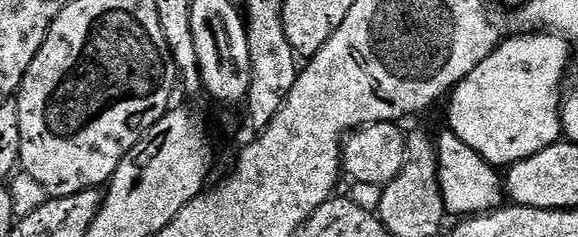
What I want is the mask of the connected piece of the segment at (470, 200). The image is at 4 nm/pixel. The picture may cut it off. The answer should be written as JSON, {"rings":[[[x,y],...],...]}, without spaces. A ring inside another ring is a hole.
{"rings":[[[444,128],[440,135],[437,133],[434,141],[445,211],[449,215],[475,216],[490,214],[494,210],[501,209],[506,191],[497,167],[482,156],[478,156],[478,152],[474,152],[474,148],[470,148],[470,144],[463,142],[451,128]]]}

